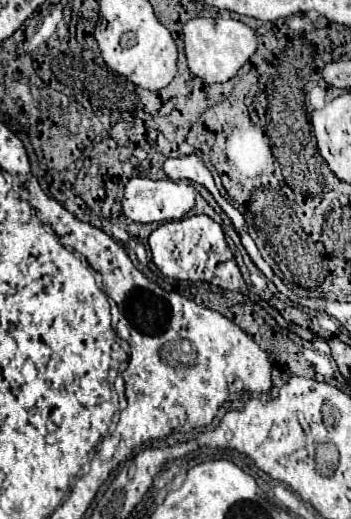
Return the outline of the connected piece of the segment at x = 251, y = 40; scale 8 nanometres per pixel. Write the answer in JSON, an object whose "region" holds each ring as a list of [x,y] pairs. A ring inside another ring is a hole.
{"region":[[[197,17],[183,25],[183,37],[185,37],[185,55],[189,69],[207,83],[229,81],[257,51],[255,31],[237,19]]]}

